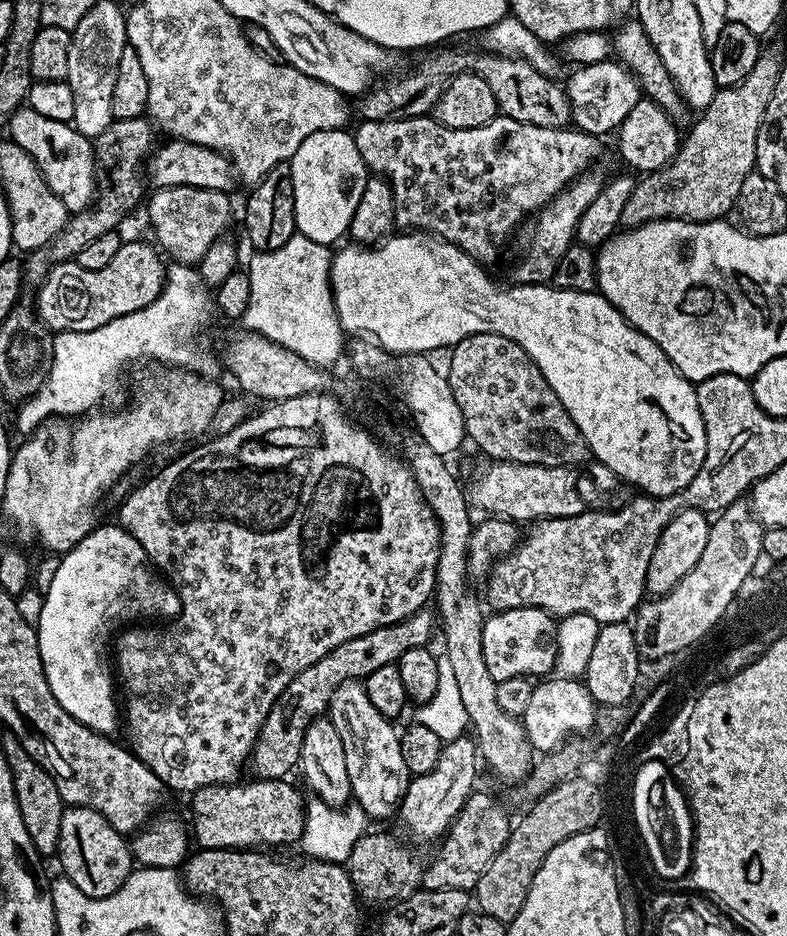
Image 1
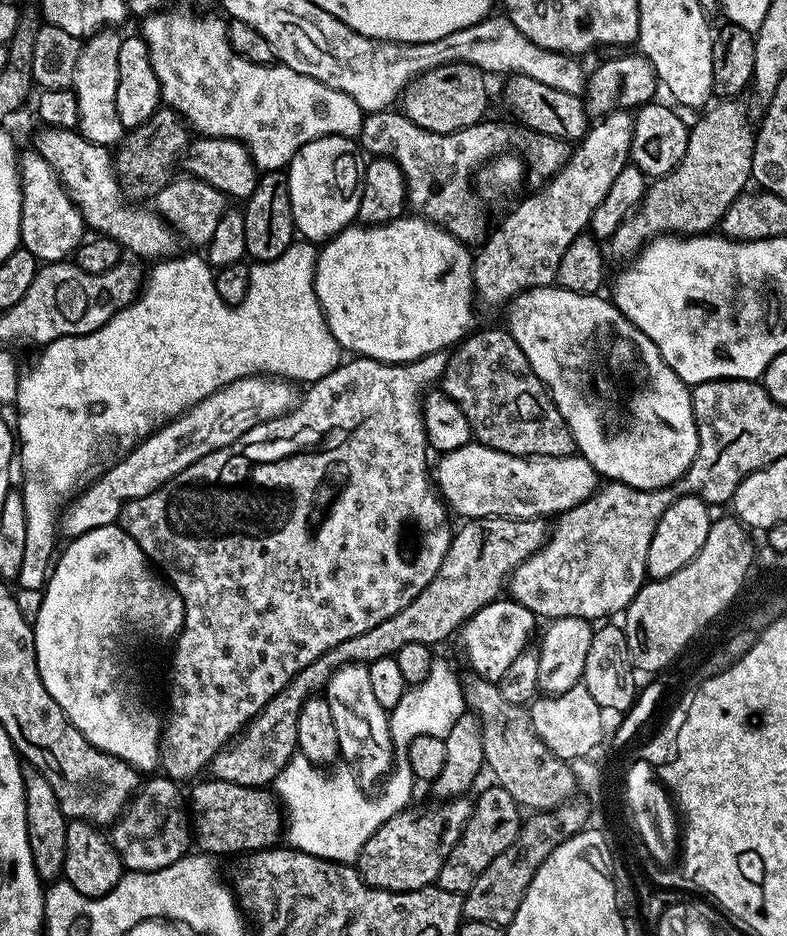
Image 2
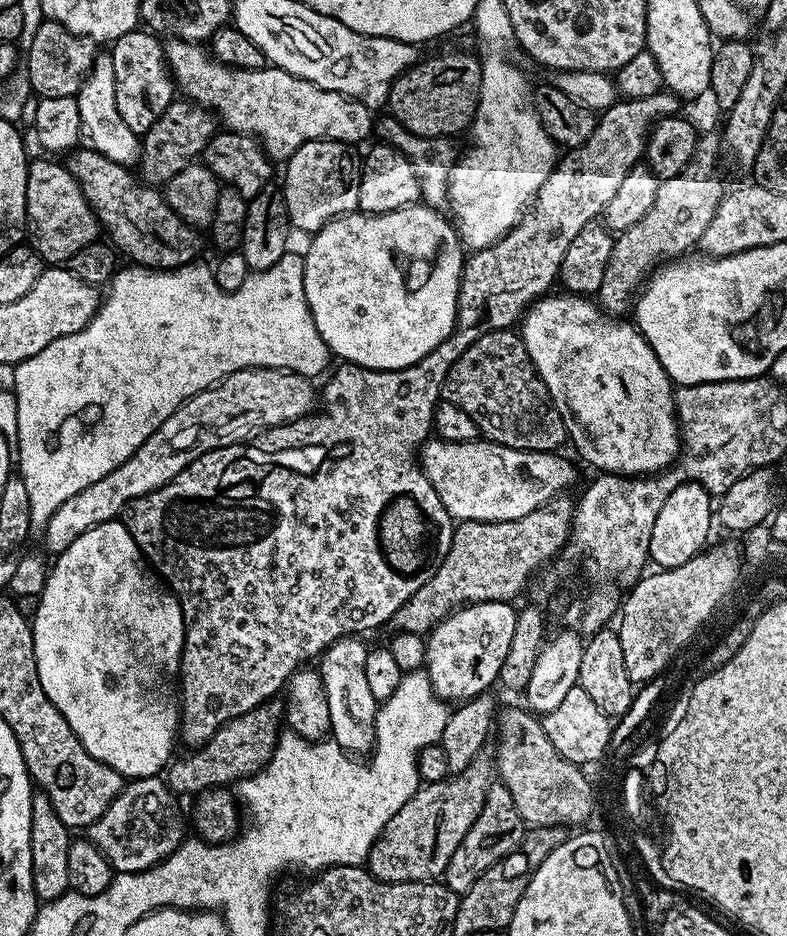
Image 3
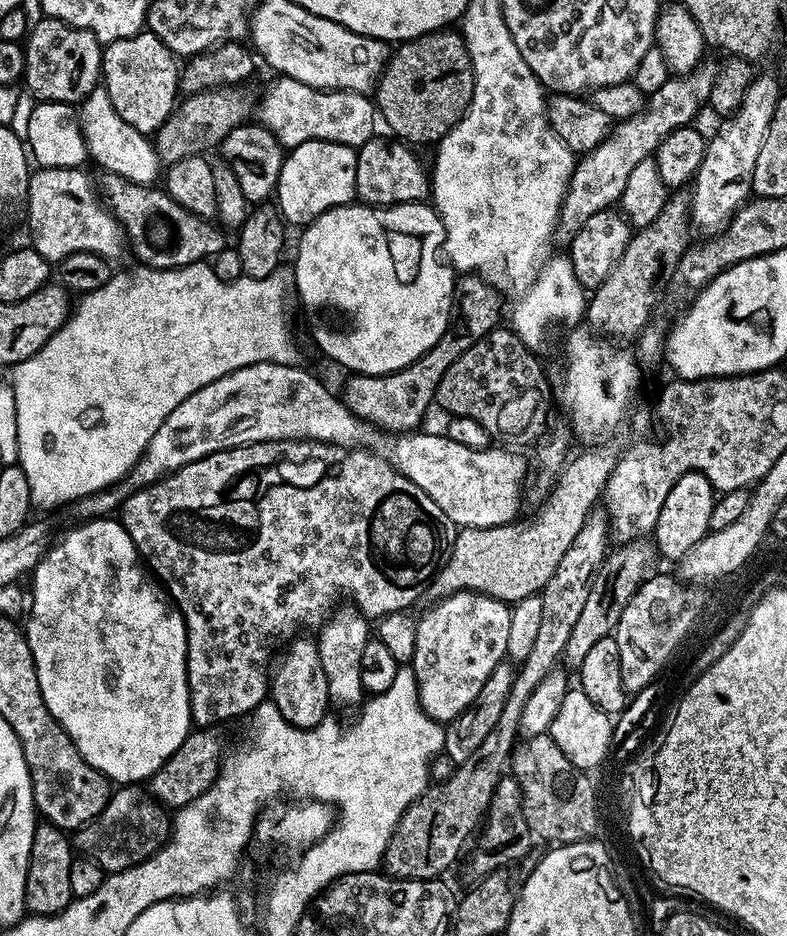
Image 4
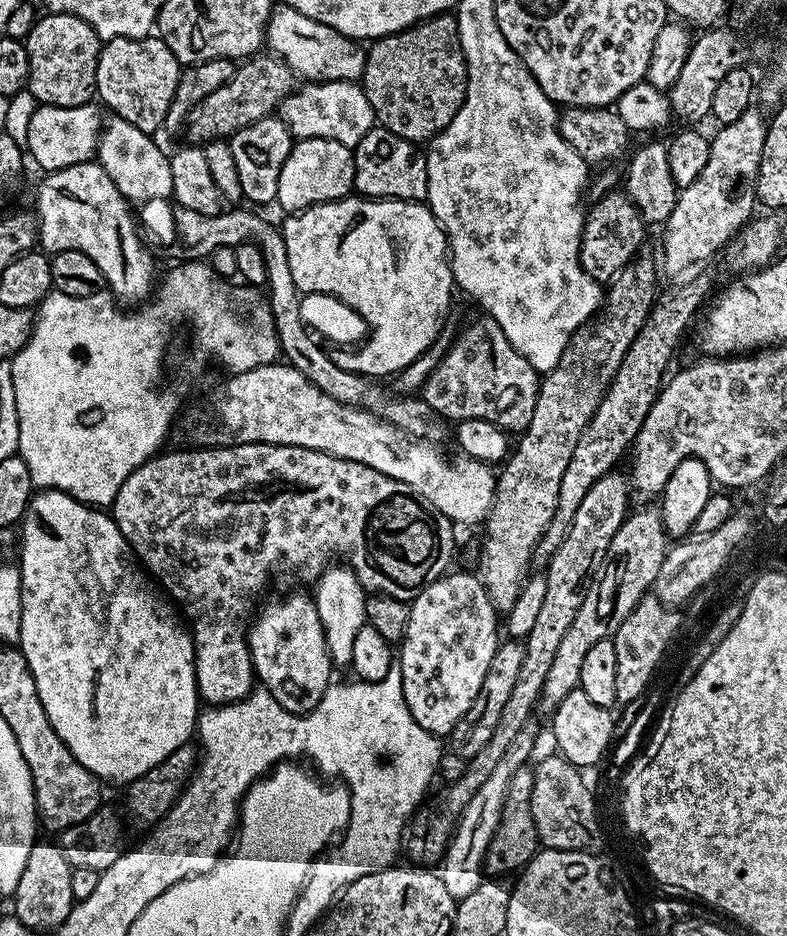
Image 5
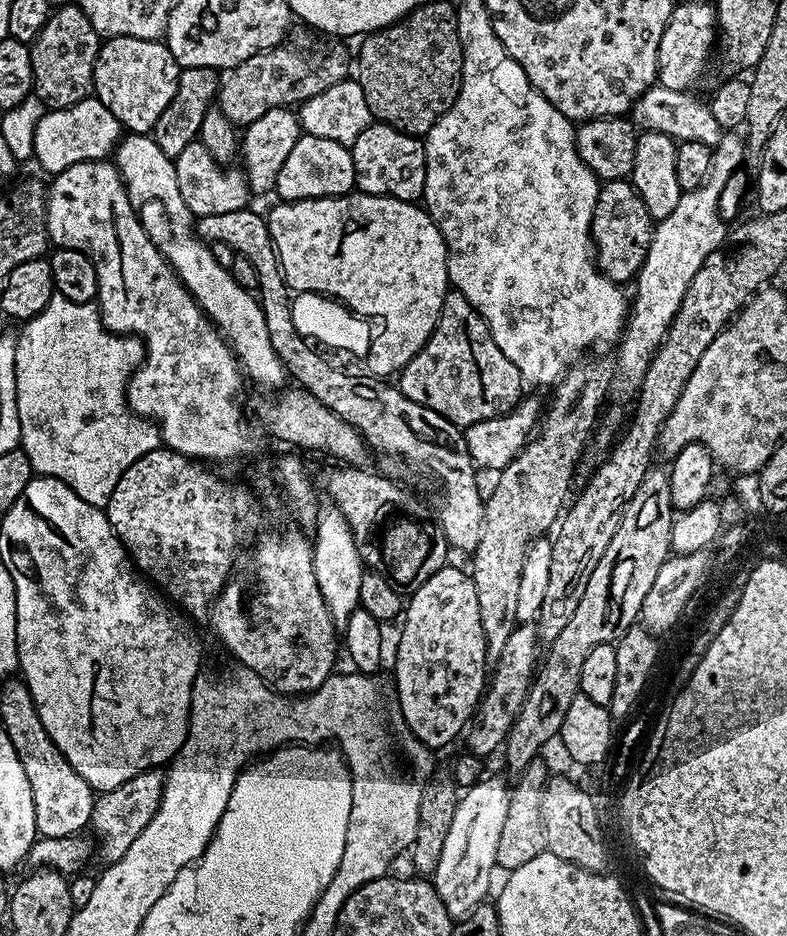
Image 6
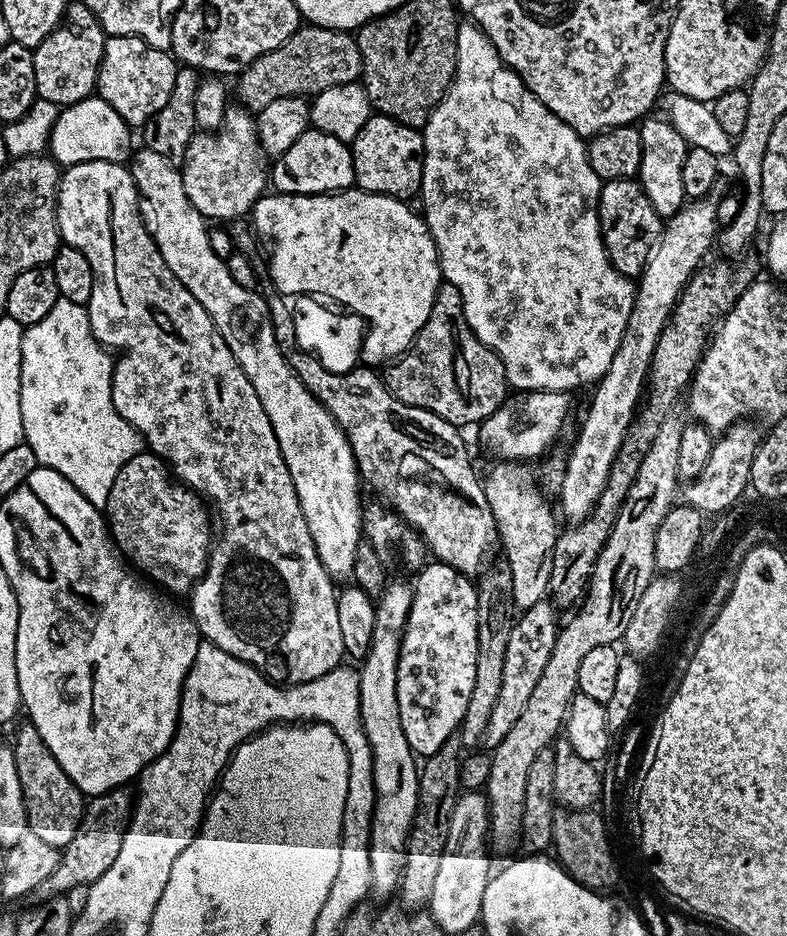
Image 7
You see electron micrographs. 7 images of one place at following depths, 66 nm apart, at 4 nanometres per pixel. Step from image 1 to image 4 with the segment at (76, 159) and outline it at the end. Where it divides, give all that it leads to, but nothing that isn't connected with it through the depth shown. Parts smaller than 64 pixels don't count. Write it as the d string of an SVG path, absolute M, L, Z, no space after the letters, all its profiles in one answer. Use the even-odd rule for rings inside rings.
M104 172L98 180L98 188L106 205L123 235L132 243L132 252L145 268L181 268L207 261L219 254L226 246L225 229L217 226L211 219L195 216L178 206L168 197L167 191L156 186L132 184L126 178L115 176L112 172ZM156 216L168 219L168 228L172 231L172 240L156 224Z

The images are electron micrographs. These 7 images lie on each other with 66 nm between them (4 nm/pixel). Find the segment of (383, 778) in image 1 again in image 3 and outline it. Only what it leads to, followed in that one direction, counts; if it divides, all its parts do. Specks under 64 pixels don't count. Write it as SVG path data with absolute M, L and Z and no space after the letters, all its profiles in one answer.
M363 639L335 640L318 660L318 671L326 686L326 702L330 702L330 736L349 754L371 753L376 743L378 701L366 683L366 658L370 648L360 640Z

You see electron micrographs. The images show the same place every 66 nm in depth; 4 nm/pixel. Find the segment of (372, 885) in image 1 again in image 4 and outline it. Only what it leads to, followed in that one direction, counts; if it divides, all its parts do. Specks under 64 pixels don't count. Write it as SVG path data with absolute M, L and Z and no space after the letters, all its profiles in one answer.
M593 510L586 518L582 530L578 530L578 538L574 538L574 543L570 545L570 550L566 550L566 555L562 562L558 562L558 570L554 570L554 578L546 582L542 593L542 623L538 629L537 639L534 642L530 654L515 669L516 677L510 686L510 698L506 698L506 706L502 706L502 715L498 718L498 723L494 725L494 730L486 734L486 742L466 758L455 769L453 776L441 784L433 783L425 788L420 795L402 814L394 834L384 851L382 868L387 875L395 876L398 880L434 880L443 877L444 871L455 862L460 856L460 851L464 848L464 843L477 831L482 817L488 810L492 802L492 795L498 786L501 776L505 775L512 759L512 753L517 747L518 739L521 735L520 723L522 722L522 710L526 710L526 698L534 694L538 682L546 678L557 667L556 663L561 663L566 642L570 642L570 630L574 630L574 625L578 623L578 618L582 615L582 610L586 606L586 598L590 598L593 579L600 567L604 564L609 555L610 547L610 525L608 523L608 513L604 510Z

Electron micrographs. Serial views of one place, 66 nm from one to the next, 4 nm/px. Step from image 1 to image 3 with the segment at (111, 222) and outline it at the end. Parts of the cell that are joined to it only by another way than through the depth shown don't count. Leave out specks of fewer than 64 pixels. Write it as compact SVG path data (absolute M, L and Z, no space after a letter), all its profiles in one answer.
M173 99L172 104L166 106L162 118L158 118L158 122L154 122L154 126L150 126L150 130L143 133L142 151L138 157L141 172L139 175L143 183L149 186L167 184L170 178L174 178L174 174L178 174L178 170L193 163L203 153L204 147L217 131L218 124L213 113L187 99Z

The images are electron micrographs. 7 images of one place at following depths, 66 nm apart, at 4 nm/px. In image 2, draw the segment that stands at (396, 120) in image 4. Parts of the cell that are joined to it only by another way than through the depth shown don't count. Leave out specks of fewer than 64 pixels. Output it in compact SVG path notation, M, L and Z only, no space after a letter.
M469 64L438 66L416 80L402 93L402 111L410 122L438 134L450 134L481 123L488 112L488 84L485 73Z

